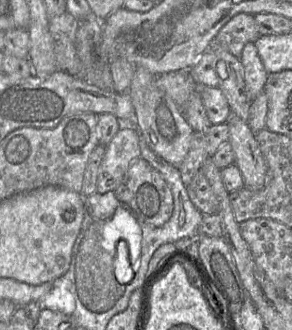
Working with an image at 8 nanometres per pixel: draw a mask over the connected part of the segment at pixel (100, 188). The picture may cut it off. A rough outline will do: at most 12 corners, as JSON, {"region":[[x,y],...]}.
{"region":[[123,124],[106,146],[96,192],[114,191],[140,157],[140,133]]}

